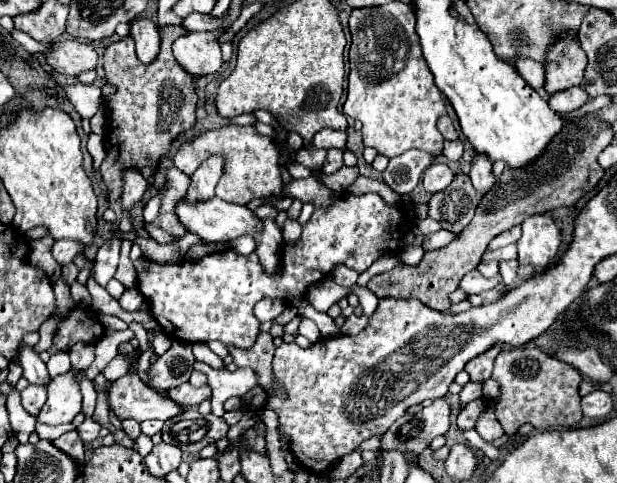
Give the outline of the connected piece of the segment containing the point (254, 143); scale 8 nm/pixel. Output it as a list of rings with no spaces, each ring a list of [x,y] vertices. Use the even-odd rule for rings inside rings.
[[[227,125],[213,131],[201,131],[191,139],[185,139],[175,155],[173,163],[179,171],[191,175],[201,161],[209,155],[221,153],[225,157],[225,173],[215,189],[215,195],[229,203],[247,205],[251,199],[261,199],[269,195],[277,195],[281,191],[281,165],[279,165],[279,151],[269,137],[257,133],[255,127],[241,127],[241,125]]]

